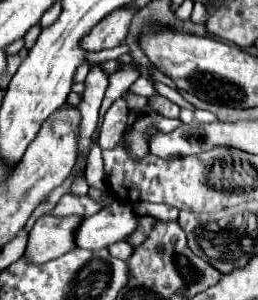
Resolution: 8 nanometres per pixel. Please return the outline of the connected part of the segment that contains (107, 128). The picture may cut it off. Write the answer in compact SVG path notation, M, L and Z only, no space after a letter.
M118 98L110 110L104 116L102 128L100 128L100 148L114 148L118 144L118 140L124 136L126 132L126 122L128 122L128 106L124 102L124 98Z

